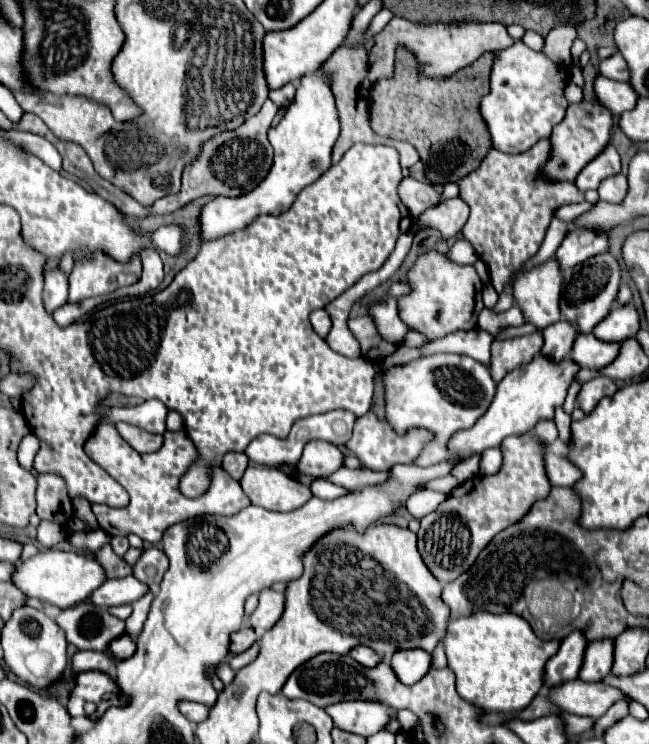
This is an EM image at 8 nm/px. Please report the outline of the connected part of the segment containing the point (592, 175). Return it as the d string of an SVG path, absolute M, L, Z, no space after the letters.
M609 144L595 160L591 160L577 176L575 184L581 188L581 190L597 190L601 180L609 178L609 176L615 176L621 172L621 160L619 160L619 154L617 150Z

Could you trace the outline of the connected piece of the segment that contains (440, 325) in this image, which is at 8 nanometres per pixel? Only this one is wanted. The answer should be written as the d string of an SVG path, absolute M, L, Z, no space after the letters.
M429 252L417 258L407 274L407 282L411 284L411 294L399 298L399 316L403 316L403 322L413 330L437 340L451 332L477 326L477 314L485 306L481 302L481 280L473 266L459 266L443 254Z

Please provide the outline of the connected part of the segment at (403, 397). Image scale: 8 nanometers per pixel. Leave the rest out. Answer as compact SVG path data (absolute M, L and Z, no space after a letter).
M461 354L421 356L403 366L383 368L381 378L385 386L385 418L391 428L399 434L405 434L413 428L423 428L433 434L413 462L421 468L451 460L447 440L457 430L471 428L487 412L495 396L495 382L489 374L489 368Z

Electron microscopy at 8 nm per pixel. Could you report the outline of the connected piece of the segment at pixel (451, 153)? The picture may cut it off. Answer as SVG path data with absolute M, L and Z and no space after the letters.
M399 46L395 58L395 76L391 80L379 80L371 88L373 130L379 136L413 144L425 164L425 176L431 184L461 180L479 168L479 160L483 160L493 146L487 124L479 112L481 98L489 94L493 60L495 56L487 54L449 78L429 78L419 70L417 58L407 48Z

